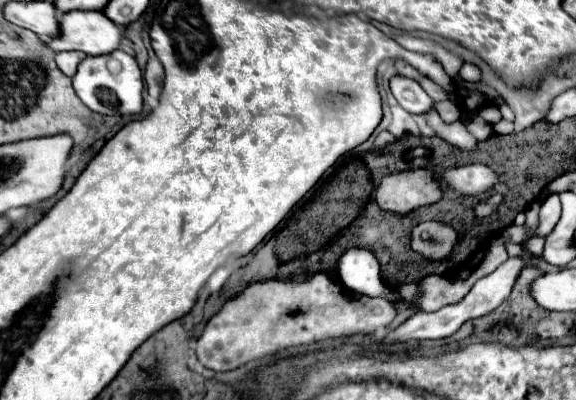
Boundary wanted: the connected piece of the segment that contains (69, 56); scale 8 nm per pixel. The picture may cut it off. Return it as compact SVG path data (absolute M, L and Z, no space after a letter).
M65 51L65 53L57 53L57 55L55 55L57 67L59 67L65 75L69 75L69 77L75 75L77 65L79 65L79 61L83 61L83 59L85 59L85 53L79 53L79 51Z

